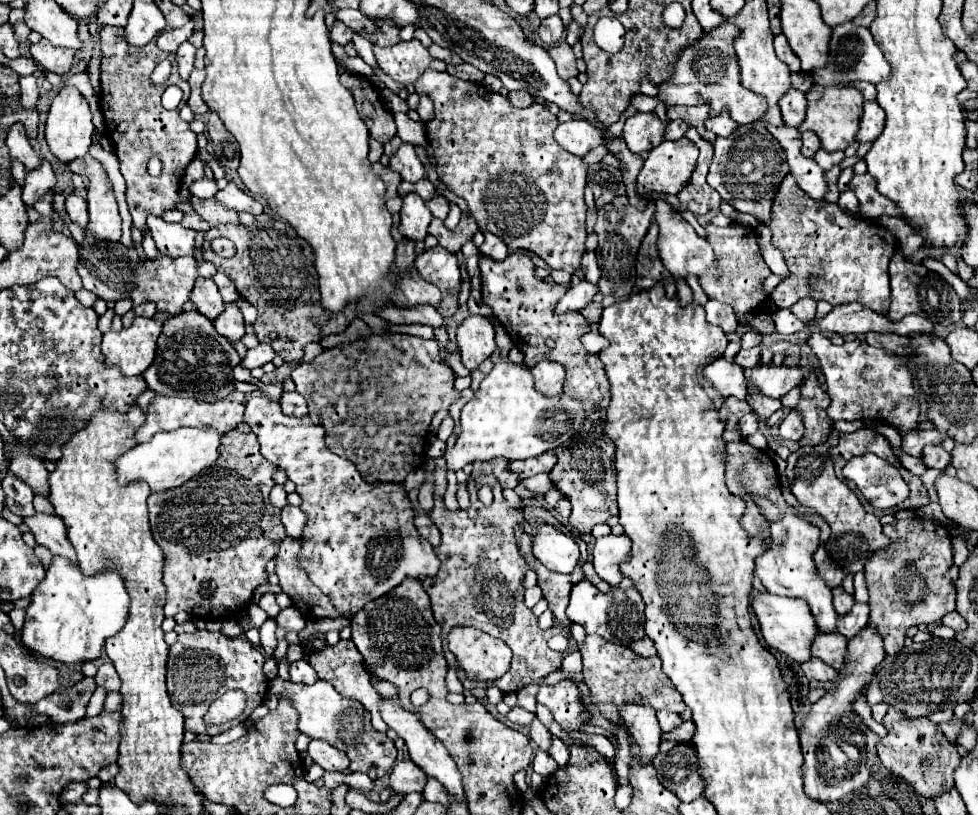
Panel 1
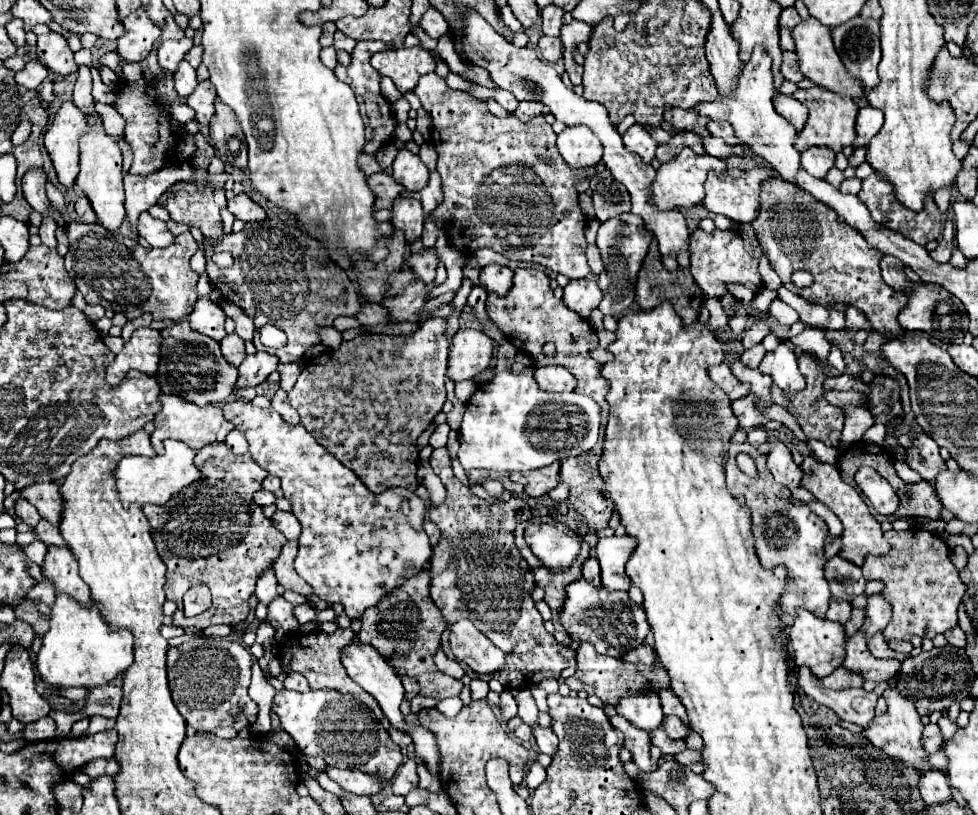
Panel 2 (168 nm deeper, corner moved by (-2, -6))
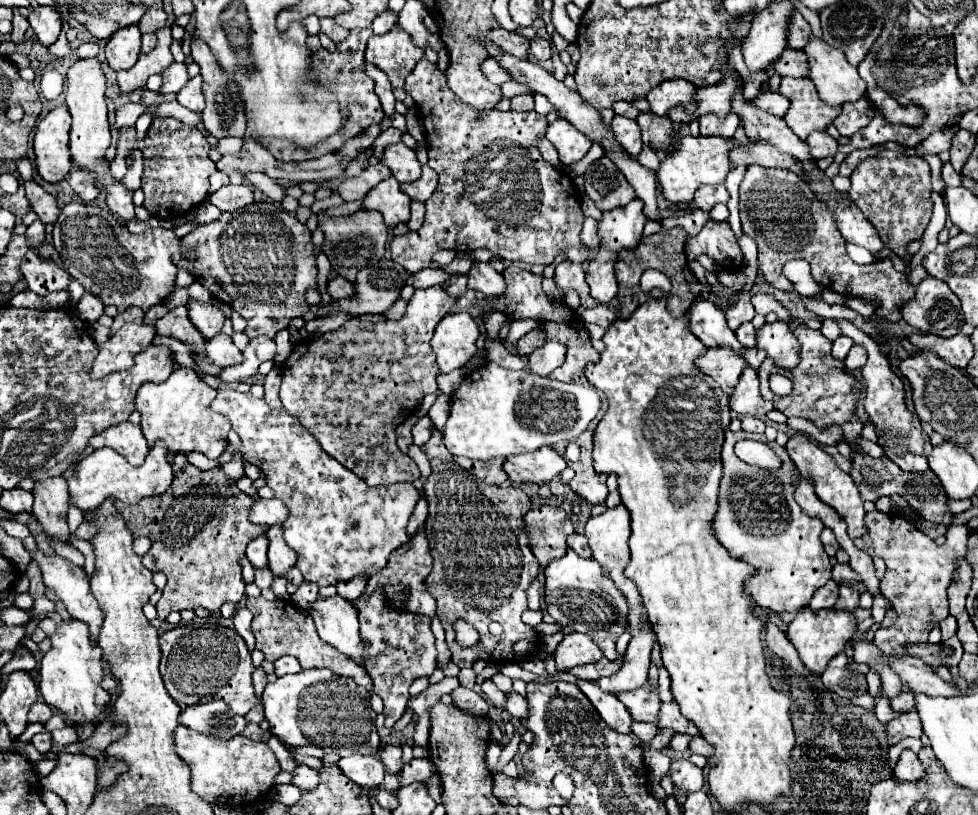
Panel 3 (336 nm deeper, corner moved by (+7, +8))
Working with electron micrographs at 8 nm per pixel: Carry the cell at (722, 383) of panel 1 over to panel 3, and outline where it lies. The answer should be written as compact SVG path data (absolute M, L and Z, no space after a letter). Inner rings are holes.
M720 346L720 348L708 348L706 354L698 356L696 366L704 374L712 376L726 394L732 394L732 388L738 384L738 378L746 368L746 360L736 356L730 348Z

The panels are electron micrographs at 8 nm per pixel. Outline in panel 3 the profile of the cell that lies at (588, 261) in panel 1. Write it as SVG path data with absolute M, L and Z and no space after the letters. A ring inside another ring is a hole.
M586 218L584 220L584 228L582 228L582 234L580 234L580 240L584 242L584 246L588 246L590 250L598 248L600 244L600 238L596 234L596 228L598 228L598 222L594 218Z

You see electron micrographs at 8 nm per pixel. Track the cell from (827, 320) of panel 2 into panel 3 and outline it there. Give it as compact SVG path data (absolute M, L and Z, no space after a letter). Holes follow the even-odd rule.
M836 320L842 334L850 336L856 344L864 346L868 352L868 362L862 366L862 378L866 382L866 398L864 398L864 406L866 412L870 416L870 420L876 426L878 432L878 444L884 448L886 456L896 462L902 470L908 472L920 472L920 470L928 470L928 454L932 452L932 444L928 434L922 430L920 418L912 412L908 412L906 404L904 404L904 384L902 380L892 372L888 358L880 352L878 342L874 342L868 334L864 334L862 330L858 330L852 322L848 320Z

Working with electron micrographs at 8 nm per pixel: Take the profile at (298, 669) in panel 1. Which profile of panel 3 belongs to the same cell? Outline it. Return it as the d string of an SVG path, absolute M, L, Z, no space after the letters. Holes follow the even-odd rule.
M282 656L274 662L274 668L276 668L276 676L284 676L284 674L296 674L300 672L300 662L292 656Z

